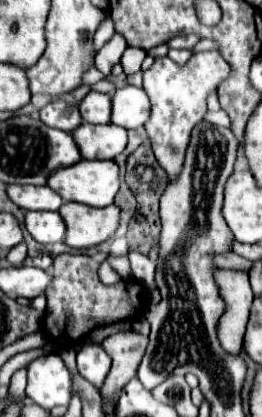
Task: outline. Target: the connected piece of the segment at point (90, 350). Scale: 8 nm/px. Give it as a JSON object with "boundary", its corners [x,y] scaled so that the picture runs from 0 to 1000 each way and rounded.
{"boundary":[[[378,825],[355,830],[324,830],[302,849],[294,849],[294,887],[302,897],[340,911],[370,935],[385,935],[408,892],[416,892],[424,868],[408,863],[401,839],[385,839]]]}

